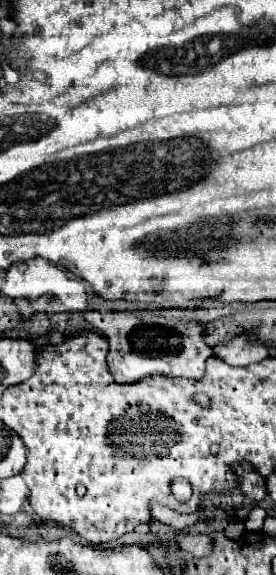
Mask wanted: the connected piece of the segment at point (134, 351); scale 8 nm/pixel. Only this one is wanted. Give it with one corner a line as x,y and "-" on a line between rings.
88,312
86,320
108,338
108,368
118,384
140,382
148,376
164,378
202,378
204,362
210,358
212,348
204,340
204,328
194,322
166,320
156,314
134,312

